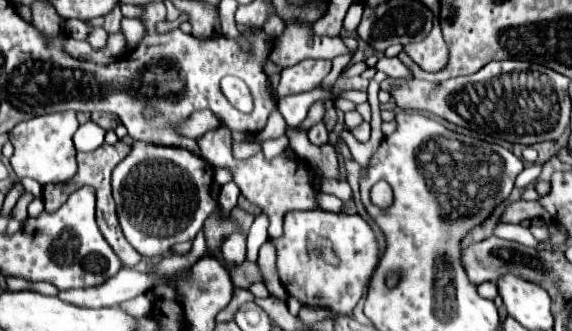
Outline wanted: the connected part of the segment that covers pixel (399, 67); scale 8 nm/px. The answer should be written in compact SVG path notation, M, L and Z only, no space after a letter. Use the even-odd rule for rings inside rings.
M381 58L375 68L383 70L391 78L411 78L413 76L413 72L399 58Z

